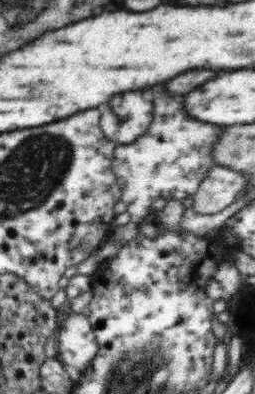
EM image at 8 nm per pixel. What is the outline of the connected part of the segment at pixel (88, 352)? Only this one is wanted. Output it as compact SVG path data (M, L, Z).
M69 314L62 322L57 337L58 360L83 373L91 366L97 351L99 351L99 342L95 338L89 318L83 314Z

